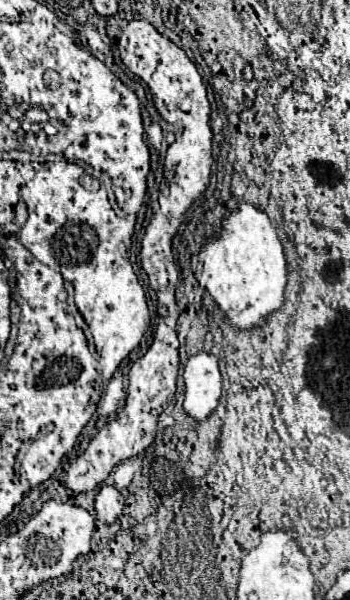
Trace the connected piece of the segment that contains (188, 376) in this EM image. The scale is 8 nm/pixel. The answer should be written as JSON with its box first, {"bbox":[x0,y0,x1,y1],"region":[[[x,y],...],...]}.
{"bbox":[183,353,221,421],"region":[[[197,353],[185,363],[185,403],[183,409],[189,417],[203,421],[219,403],[221,373],[217,357],[211,353]]]}

